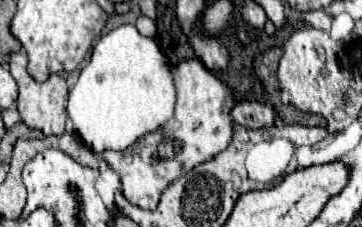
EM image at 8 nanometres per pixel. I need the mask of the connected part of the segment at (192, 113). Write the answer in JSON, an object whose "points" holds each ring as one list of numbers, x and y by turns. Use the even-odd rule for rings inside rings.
{"points":[[188,59,178,63,174,69,174,85,178,95,176,111,164,127,140,137,130,149,102,153,104,161,120,175,124,197,132,205,148,211,158,207,162,191,172,181,222,153,230,145,234,133,234,123,230,119,234,107,232,89,206,69,202,61]]}

